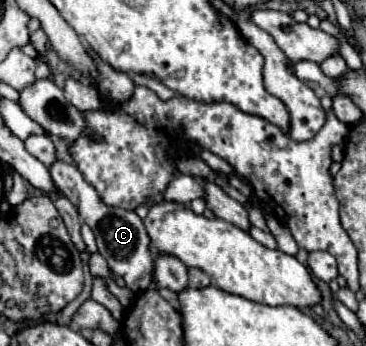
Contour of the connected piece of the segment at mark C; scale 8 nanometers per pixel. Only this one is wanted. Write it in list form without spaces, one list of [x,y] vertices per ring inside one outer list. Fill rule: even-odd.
[[[57,161],[49,167],[51,177],[55,181],[55,185],[63,191],[65,197],[71,199],[71,203],[77,207],[79,215],[83,217],[83,221],[91,227],[91,231],[95,233],[97,239],[97,247],[99,253],[105,257],[105,261],[109,263],[111,271],[115,275],[119,275],[125,285],[135,291],[135,293],[143,293],[149,283],[151,283],[151,269],[153,269],[153,253],[151,253],[151,239],[145,231],[143,221],[139,219],[139,215],[135,211],[127,211],[121,207],[107,207],[99,193],[95,191],[95,187],[91,187],[81,171],[69,163]]]

